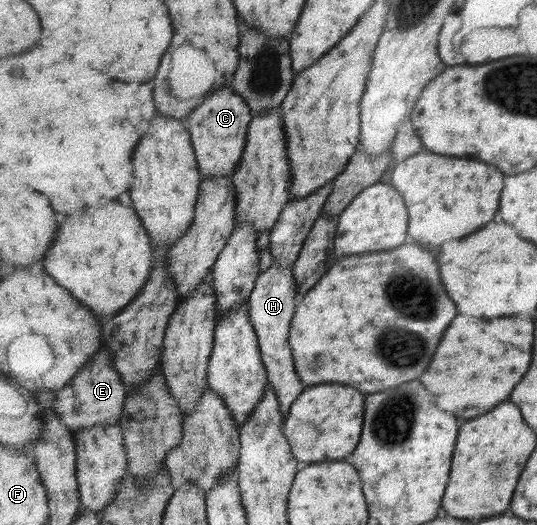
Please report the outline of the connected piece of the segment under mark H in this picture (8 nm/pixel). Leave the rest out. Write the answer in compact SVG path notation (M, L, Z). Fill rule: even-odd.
M292 263L287 267L273 265L261 273L256 282L256 287L248 299L249 306L251 306L249 317L257 332L257 337L259 337L262 358L268 371L268 383L276 391L281 404L281 414L285 415L285 419L287 419L295 399L305 389L305 385L301 383L301 379L295 371L293 348L290 344L292 319L299 305L297 295L299 295L297 294L297 280L295 280L294 264Z

